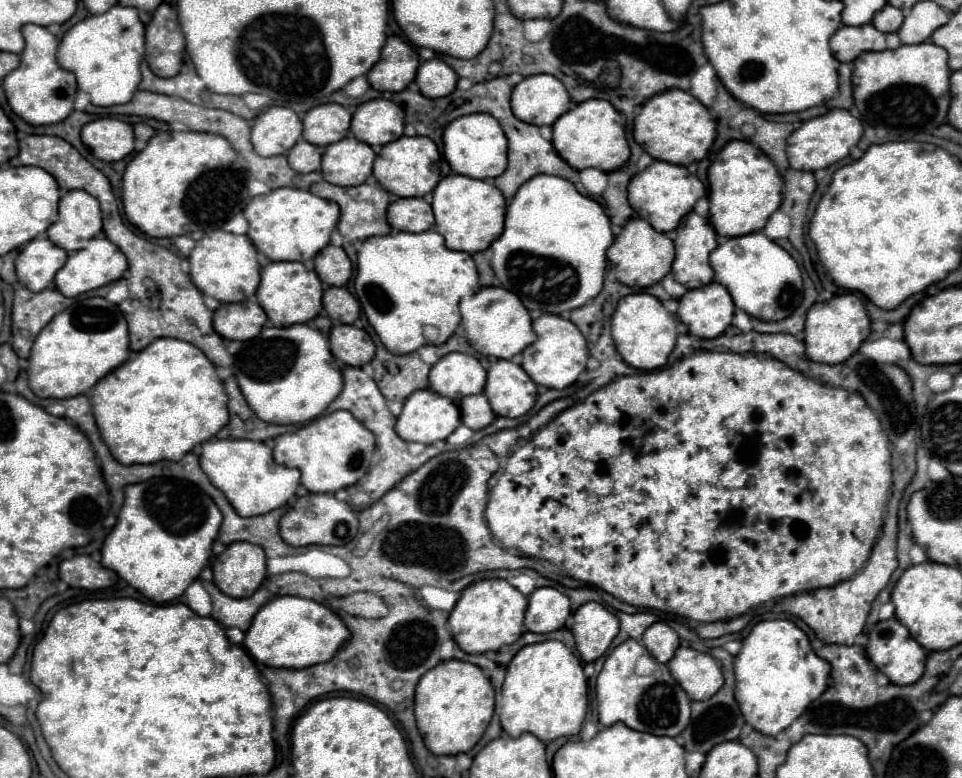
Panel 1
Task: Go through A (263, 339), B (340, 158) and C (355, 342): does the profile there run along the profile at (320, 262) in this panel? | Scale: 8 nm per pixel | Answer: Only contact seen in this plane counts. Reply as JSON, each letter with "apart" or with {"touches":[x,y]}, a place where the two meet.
{"A":"apart","B":"apart","C":"apart"}

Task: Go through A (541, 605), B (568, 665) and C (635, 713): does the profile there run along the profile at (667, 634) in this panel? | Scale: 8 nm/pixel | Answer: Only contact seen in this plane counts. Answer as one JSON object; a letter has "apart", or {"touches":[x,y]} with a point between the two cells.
{"A":"apart","B":"apart","C":{"touches":[651,654]}}

